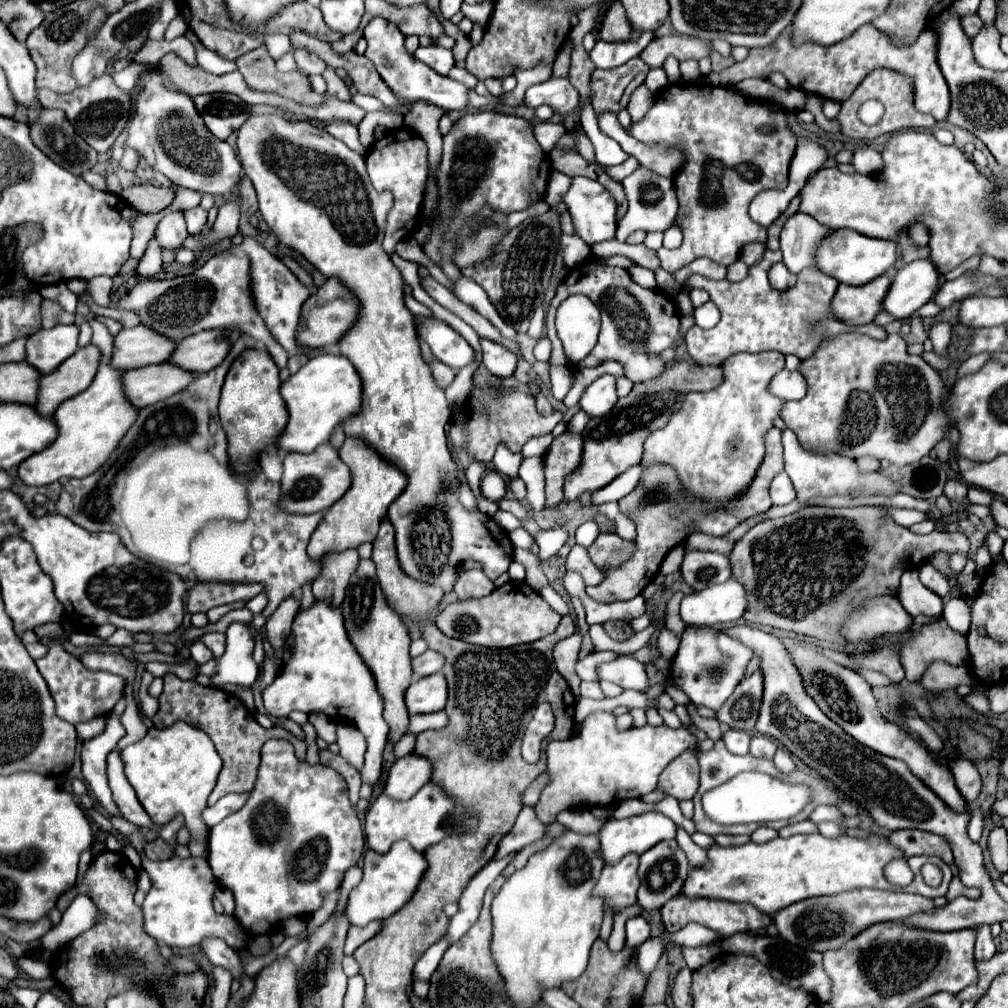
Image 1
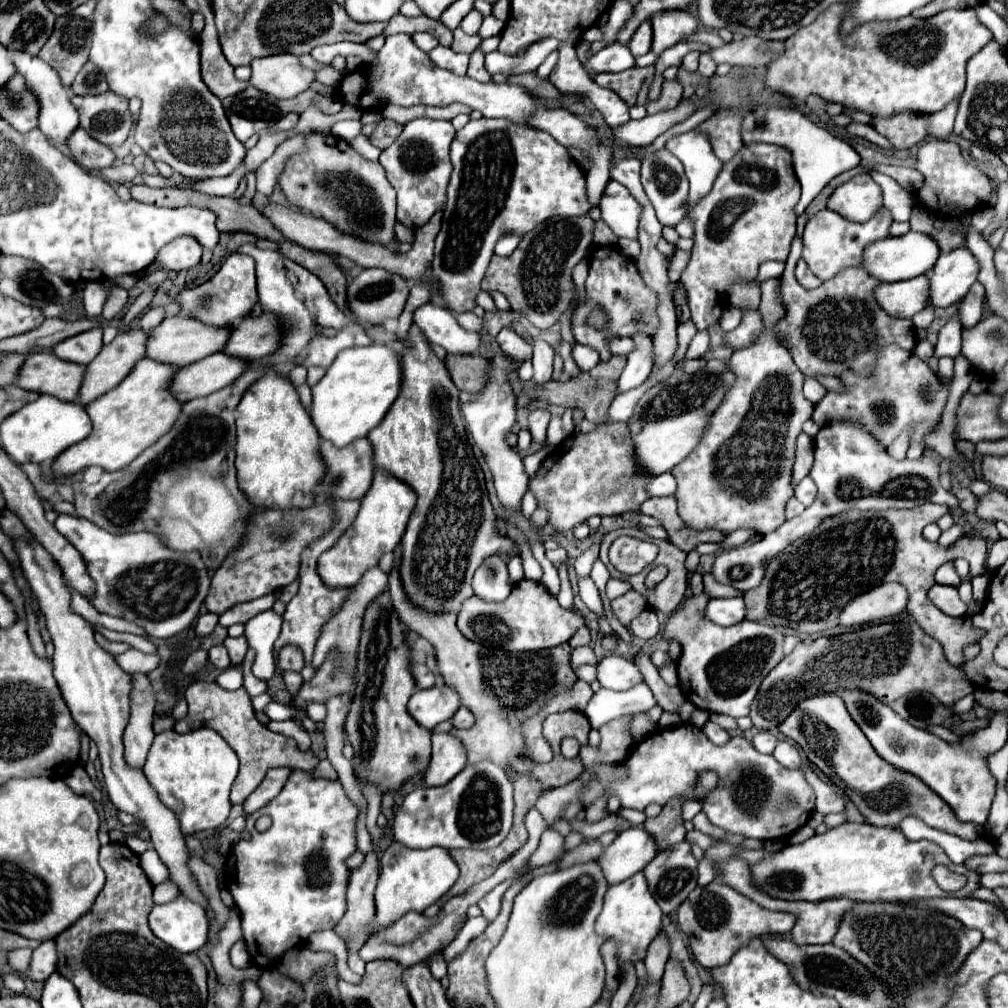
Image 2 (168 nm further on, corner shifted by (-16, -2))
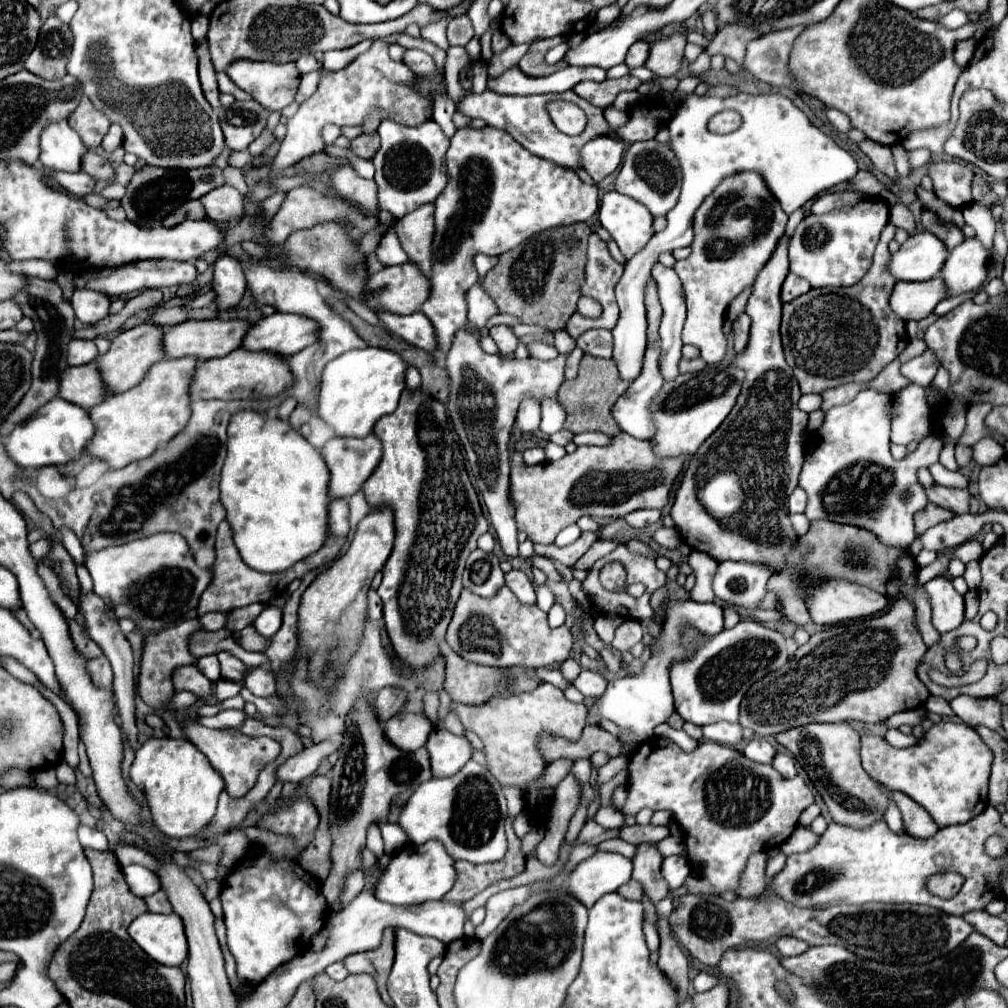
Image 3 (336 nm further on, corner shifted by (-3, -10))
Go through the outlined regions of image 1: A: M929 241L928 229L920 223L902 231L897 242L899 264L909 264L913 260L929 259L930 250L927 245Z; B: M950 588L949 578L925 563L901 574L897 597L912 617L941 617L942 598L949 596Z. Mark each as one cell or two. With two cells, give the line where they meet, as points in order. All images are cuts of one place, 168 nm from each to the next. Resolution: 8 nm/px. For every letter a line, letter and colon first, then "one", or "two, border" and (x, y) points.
A: two, border (905, 231), (906, 235), (917, 246), (927, 245)
B: two, border (919, 568), (918, 578), (932, 591), (942, 597)

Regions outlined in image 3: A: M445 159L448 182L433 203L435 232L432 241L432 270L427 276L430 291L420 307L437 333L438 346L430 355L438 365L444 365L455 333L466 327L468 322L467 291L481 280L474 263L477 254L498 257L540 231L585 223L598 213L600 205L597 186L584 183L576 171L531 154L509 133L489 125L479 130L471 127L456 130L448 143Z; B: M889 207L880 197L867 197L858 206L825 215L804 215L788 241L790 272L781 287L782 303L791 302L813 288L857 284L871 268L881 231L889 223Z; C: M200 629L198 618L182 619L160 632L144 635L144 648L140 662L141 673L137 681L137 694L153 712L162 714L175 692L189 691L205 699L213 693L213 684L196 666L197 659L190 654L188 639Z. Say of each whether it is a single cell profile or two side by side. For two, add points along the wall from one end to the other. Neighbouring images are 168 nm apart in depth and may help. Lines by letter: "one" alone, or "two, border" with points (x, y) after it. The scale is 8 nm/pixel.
A: one
B: two, border (790, 271), (802, 277), (812, 288)
C: two, border (195, 665), (179, 665), (172, 672), (171, 680), (175, 691)

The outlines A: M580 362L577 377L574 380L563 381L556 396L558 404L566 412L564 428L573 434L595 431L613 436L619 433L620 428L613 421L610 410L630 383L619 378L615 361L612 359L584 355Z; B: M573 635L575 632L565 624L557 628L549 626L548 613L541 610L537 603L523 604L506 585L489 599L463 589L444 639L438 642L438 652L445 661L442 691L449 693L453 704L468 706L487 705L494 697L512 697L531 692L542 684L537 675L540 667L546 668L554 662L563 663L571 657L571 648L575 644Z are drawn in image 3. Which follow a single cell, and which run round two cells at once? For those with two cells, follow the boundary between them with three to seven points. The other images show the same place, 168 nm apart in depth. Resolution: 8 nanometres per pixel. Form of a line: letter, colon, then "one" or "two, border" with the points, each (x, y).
A: one
B: two, border (443, 639), (453, 650), (470, 661), (499, 667), (520, 664), (536, 670)

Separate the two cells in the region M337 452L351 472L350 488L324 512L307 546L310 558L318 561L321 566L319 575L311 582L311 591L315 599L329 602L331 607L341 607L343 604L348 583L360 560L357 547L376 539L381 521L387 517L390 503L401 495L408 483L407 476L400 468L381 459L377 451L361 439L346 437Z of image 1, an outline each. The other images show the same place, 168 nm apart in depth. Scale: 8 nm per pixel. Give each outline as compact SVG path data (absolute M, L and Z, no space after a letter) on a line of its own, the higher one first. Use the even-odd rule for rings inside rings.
M346 437L342 447L337 451L340 460L348 466L351 472L350 488L324 512L322 521L314 529L307 552L310 558L321 561L324 555L347 549L357 549L365 542L372 543L376 539L383 518L387 517L387 510L392 501L399 497L408 483L407 476L400 468L381 459L377 451L363 443L361 439Z
M355 548L324 555L318 562L321 566L320 573L311 582L311 591L315 599L329 602L331 607L341 607L348 583L358 567L359 560Z

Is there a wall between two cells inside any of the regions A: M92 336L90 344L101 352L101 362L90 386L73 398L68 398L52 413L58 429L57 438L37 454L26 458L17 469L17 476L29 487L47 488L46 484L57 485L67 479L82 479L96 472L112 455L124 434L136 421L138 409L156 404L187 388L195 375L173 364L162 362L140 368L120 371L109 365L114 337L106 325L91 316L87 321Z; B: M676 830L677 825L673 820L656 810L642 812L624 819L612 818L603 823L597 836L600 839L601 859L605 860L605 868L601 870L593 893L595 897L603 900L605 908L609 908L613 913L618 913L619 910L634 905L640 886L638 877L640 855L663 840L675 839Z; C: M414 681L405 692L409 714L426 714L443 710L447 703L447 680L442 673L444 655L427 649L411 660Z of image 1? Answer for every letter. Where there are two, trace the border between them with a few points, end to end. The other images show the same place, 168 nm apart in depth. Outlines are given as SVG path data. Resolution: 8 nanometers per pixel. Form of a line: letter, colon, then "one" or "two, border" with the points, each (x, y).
A: two, border (123, 371), (120, 375), (123, 395), (137, 409)
B: two, border (639, 855), (635, 852), (630, 852), (613, 863), (605, 865)
C: two, border (441, 671), (427, 675), (414, 679)

